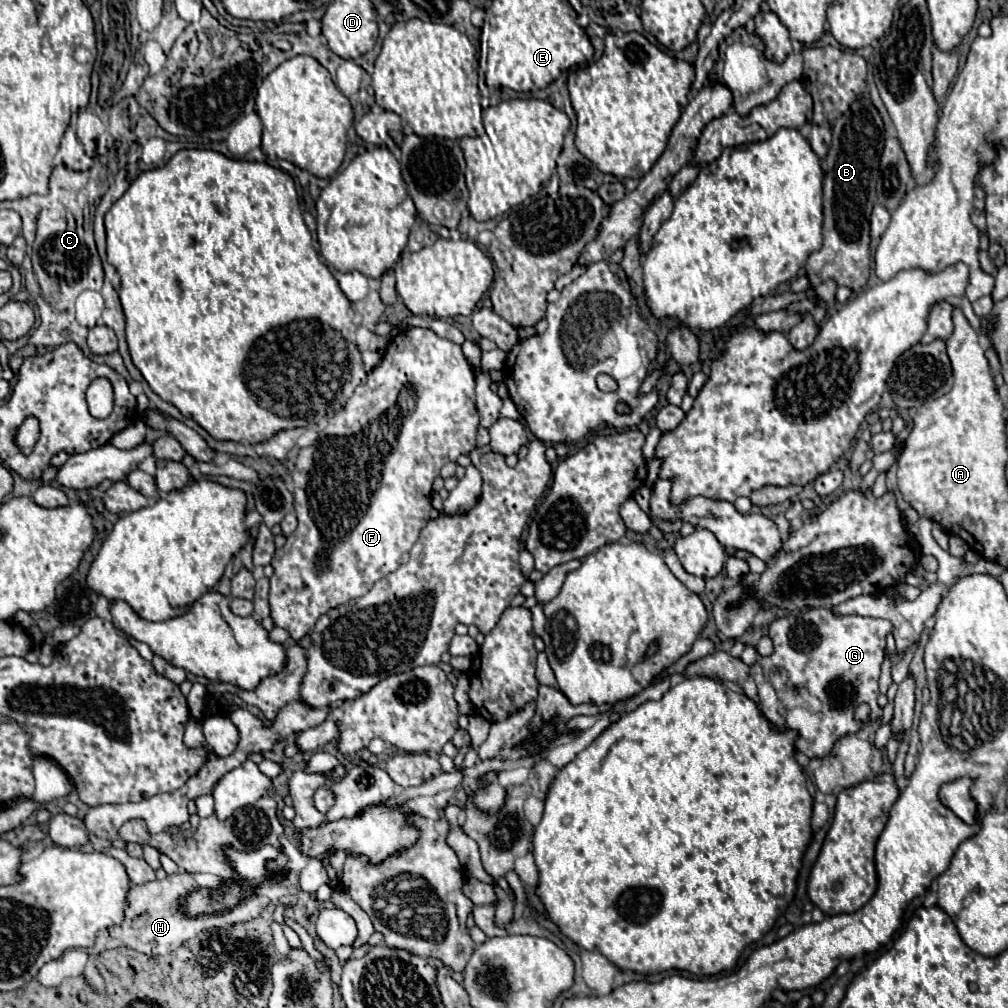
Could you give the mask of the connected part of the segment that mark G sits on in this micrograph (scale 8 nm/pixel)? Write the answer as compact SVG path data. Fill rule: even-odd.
M808 609L800 615L774 619L770 625L768 637L774 641L774 653L770 657L758 657L758 661L750 667L750 675L758 685L758 697L762 703L764 717L776 727L796 729L798 739L794 743L796 751L806 757L826 757L832 745L850 733L862 729L862 723L854 719L854 709L860 703L868 703L872 713L872 721L880 719L882 709L878 707L878 677L880 665L884 661L886 633L892 631L892 623L888 619L874 617L836 617L830 609ZM774 667L784 667L790 675L792 685L806 685L812 695L822 701L822 709L812 713L808 709L796 709L786 717L780 717L776 701L776 691L768 681L768 673Z

